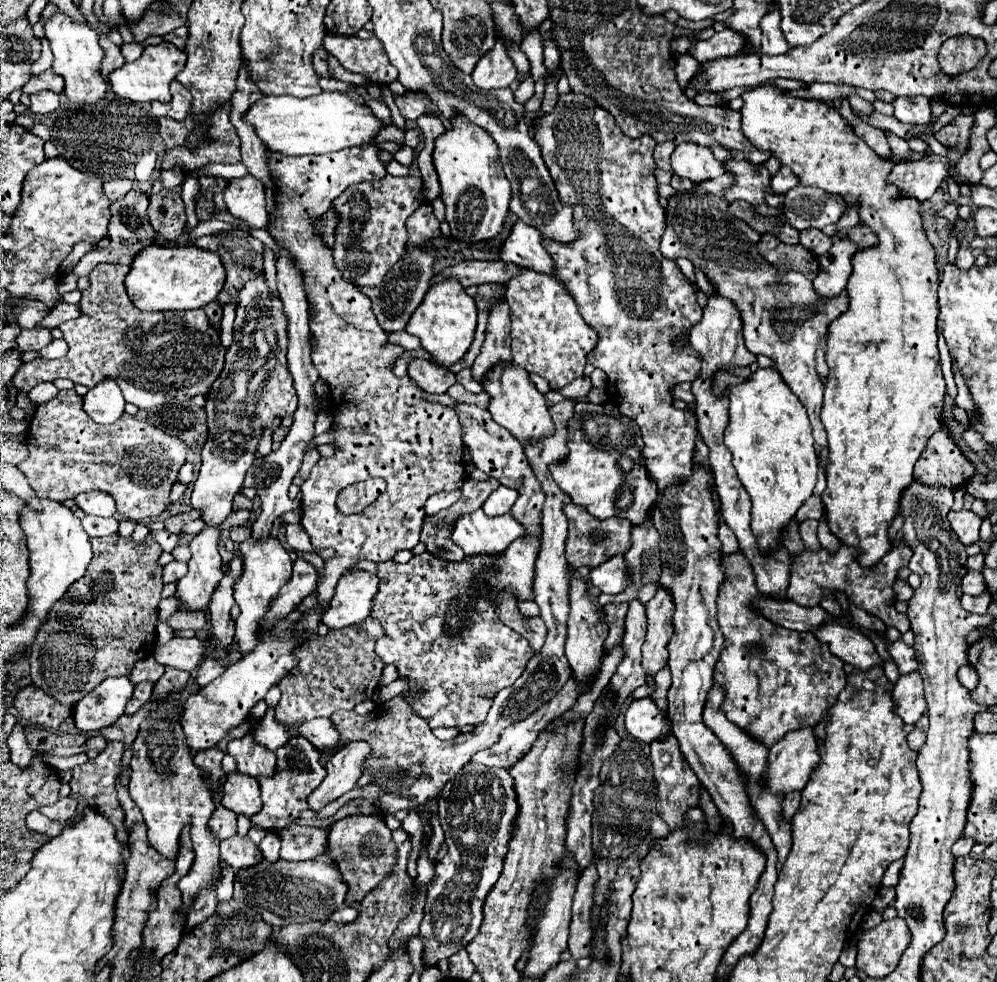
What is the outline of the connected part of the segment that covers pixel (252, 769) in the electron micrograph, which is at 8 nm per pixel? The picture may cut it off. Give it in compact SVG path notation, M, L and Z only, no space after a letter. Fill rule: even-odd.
M250 720L250 730L244 734L244 738L230 740L228 742L228 754L232 754L238 760L238 772L244 772L248 776L272 776L276 766L276 754L264 746L260 746L254 740L254 728L260 724L260 720Z

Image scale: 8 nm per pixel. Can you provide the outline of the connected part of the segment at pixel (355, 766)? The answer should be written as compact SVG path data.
M352 740L340 748L326 764L326 778L312 792L308 804L312 810L322 810L328 802L352 790L364 772L364 762L372 756L372 748L364 740Z

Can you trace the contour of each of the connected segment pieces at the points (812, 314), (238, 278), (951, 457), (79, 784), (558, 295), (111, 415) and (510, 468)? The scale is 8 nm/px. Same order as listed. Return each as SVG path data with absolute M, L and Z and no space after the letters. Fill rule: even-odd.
M700 186L682 192L678 198L670 198L666 220L668 224L660 252L670 260L680 256L692 260L694 266L704 270L710 284L740 308L746 348L752 354L764 354L776 362L784 382L808 410L816 444L828 446L826 430L820 422L824 382L816 372L816 350L818 342L826 336L828 324L848 308L846 292L836 300L820 300L812 282L800 272L788 272L786 278L778 278L772 264L762 260L756 252L756 240L760 240L760 234L740 218L732 216L724 198L718 198Z
M226 232L210 234L194 240L196 246L204 250L218 252L226 268L226 286L218 296L218 302L224 304L230 298L236 298L238 290L250 280L254 270L264 270L262 266L262 242L250 236L250 232Z
M942 428L928 440L924 452L914 466L914 478L922 484L944 484L954 488L972 478L976 468L962 456L954 440Z
M108 742L104 752L100 752L94 760L88 760L86 764L82 766L76 766L72 770L72 780L70 780L70 786L72 786L72 798L80 796L82 800L86 800L90 806L96 806L100 812L104 812L110 822L118 828L118 836L122 840L122 844L126 844L128 840L128 832L126 828L122 826L122 818L124 818L124 812L122 812L122 806L116 798L116 774L118 774L118 768L120 768L120 760L122 760L122 754L124 754L124 742Z
M518 268L518 274L506 282L506 300L512 312L512 360L518 366L542 376L554 390L584 374L586 356L598 336L584 322L574 296L560 278Z
M114 378L100 380L84 396L86 414L98 424L112 424L124 414L124 398Z
M456 404L456 414L462 424L462 442L466 450L472 456L472 462L476 468L486 472L488 476L500 480L500 484L518 490L518 500L512 506L512 516L528 530L528 532L540 532L540 518L542 518L542 502L544 502L544 492L540 488L538 478L534 476L526 456L524 456L524 446L506 430L500 428L490 416L488 410L470 406L470 404Z

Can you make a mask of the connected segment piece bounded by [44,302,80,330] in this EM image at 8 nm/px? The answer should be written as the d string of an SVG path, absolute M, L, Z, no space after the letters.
M62 302L62 304L58 304L56 308L52 308L52 312L48 314L48 320L46 320L44 324L48 324L48 330L52 330L52 328L60 326L62 322L74 320L74 318L78 318L78 316L80 316L78 304L66 304L66 302Z

